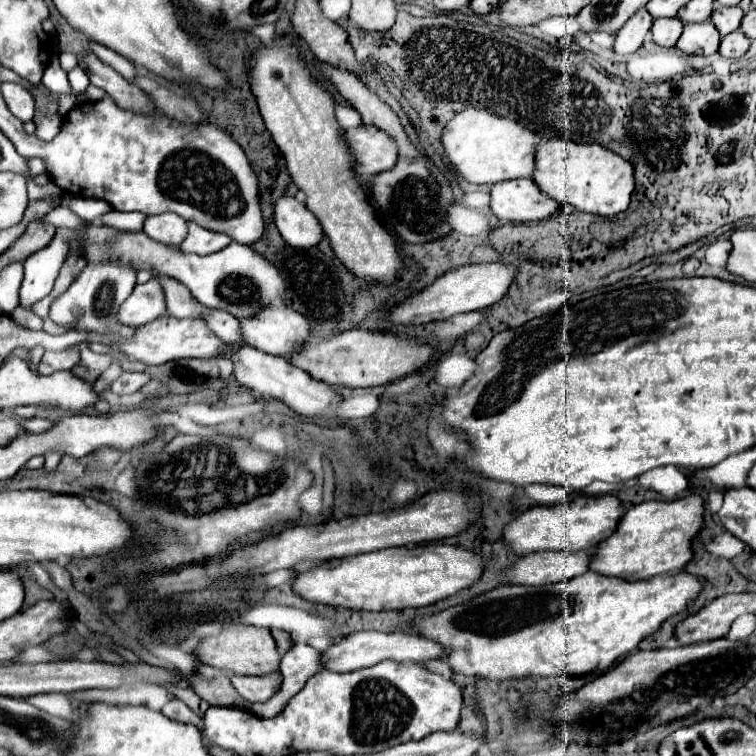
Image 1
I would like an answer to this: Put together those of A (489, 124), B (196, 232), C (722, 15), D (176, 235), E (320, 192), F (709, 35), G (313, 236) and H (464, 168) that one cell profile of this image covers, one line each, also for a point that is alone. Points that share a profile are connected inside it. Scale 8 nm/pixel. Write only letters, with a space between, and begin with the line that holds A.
A H
B
C
D
E
F
G

